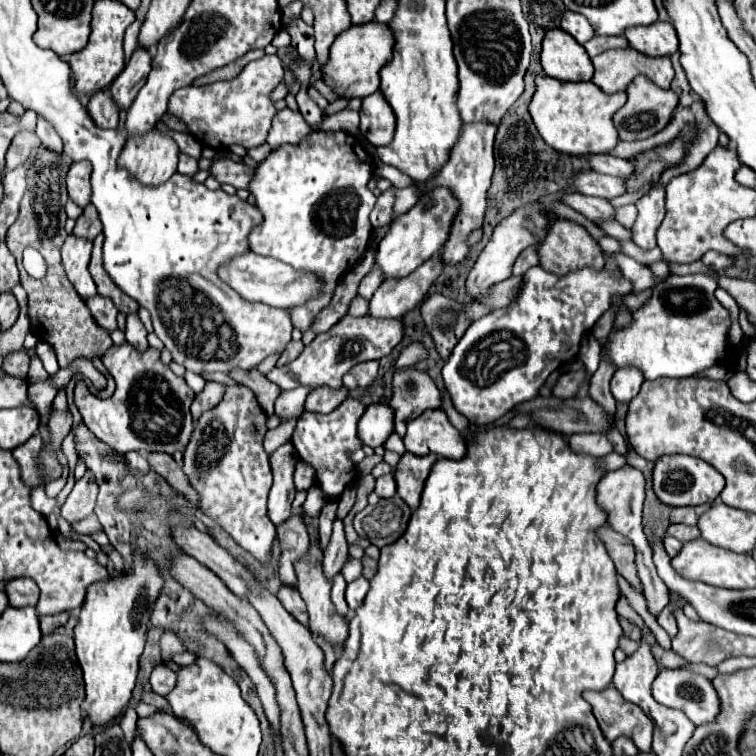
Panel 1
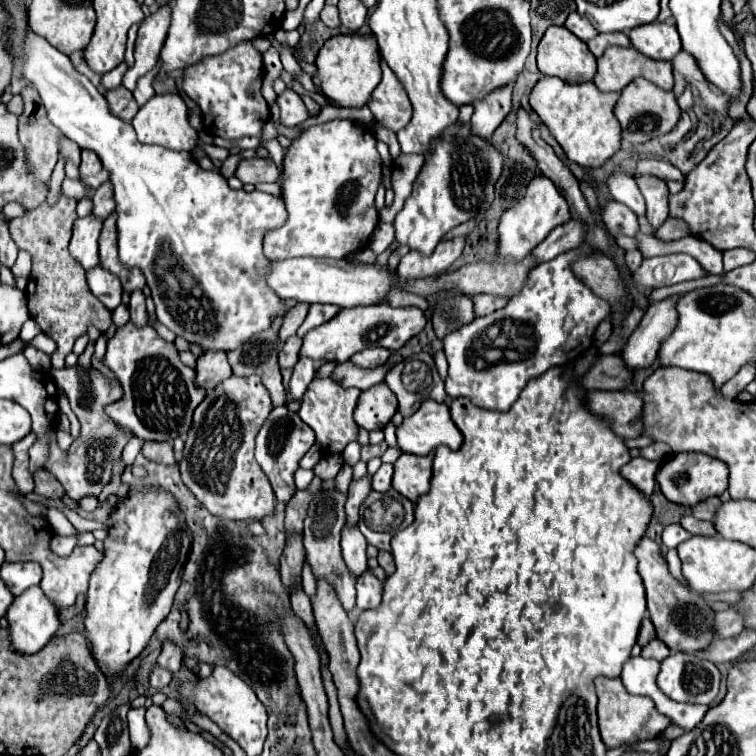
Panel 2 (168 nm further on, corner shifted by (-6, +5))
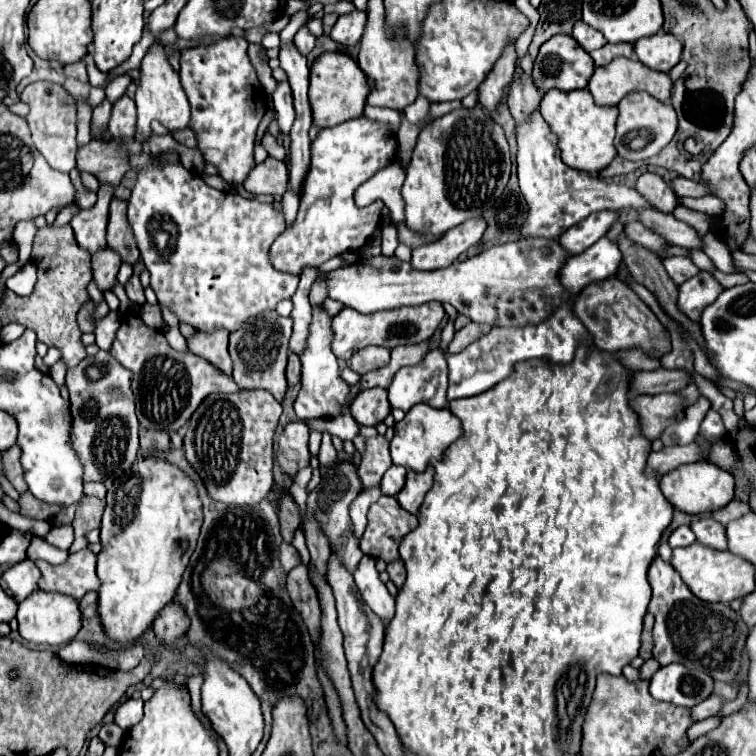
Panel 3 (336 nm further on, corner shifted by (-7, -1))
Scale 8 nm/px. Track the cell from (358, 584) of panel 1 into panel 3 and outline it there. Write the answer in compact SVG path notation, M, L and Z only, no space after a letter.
M364 555L360 559L356 575L354 575L354 581L356 581L356 587L358 587L364 603L376 615L380 615L384 625L388 625L390 619L394 617L394 597L388 593L386 585L380 581L372 557Z

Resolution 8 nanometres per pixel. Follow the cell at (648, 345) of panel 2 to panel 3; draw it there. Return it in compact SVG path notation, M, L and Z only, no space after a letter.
M700 271L696 277L688 279L678 289L678 311L684 313L690 321L700 319L700 311L720 295L722 285L710 275Z

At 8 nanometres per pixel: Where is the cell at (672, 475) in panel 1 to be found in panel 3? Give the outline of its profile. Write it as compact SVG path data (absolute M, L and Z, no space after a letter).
M696 461L696 463L680 465L678 469L666 473L660 479L660 489L662 489L664 497L672 503L672 507L676 507L684 513L698 515L698 513L716 511L734 497L734 477L726 469L722 469L710 461Z

